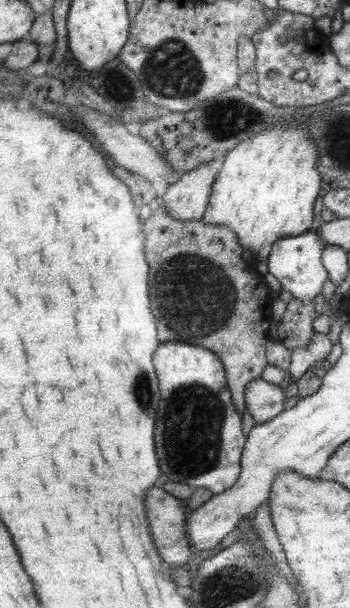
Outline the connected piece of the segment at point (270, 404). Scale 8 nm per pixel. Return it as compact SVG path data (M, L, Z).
M260 377L249 381L244 389L244 404L257 425L281 413L285 409L285 400L281 385L266 382Z

